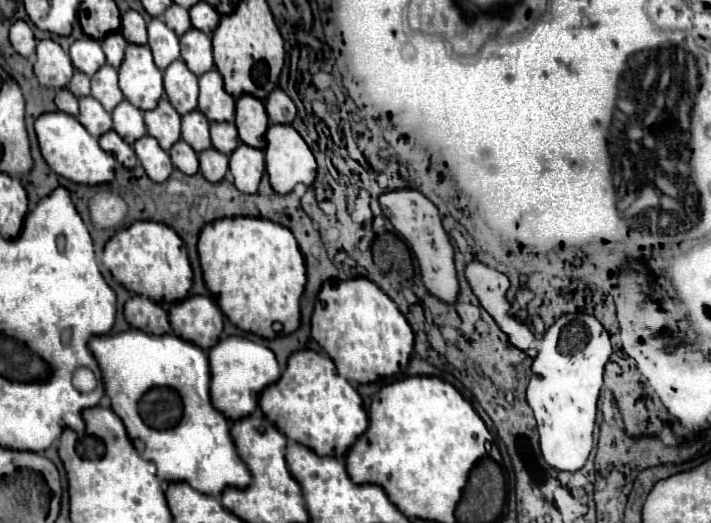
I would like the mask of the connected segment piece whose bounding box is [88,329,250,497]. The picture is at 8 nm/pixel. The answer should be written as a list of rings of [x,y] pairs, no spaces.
[[[138,329],[92,337],[88,345],[100,363],[106,395],[112,399],[112,411],[124,421],[128,437],[142,459],[156,465],[156,477],[160,481],[186,481],[196,491],[214,497],[220,497],[226,487],[250,485],[250,471],[242,463],[234,441],[230,439],[228,419],[210,403],[210,365],[206,351],[172,333],[154,337]]]

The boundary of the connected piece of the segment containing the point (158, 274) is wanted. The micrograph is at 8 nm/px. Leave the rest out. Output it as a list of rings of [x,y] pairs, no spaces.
[[[136,221],[128,229],[118,231],[104,247],[104,263],[114,279],[128,291],[146,299],[160,299],[164,309],[186,299],[188,291],[192,289],[194,275],[186,245],[178,233],[164,223]]]

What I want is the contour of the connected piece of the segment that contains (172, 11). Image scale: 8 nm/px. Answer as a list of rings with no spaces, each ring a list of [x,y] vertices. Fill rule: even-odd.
[[[176,3],[170,5],[170,7],[164,11],[162,19],[164,19],[164,23],[166,23],[178,37],[182,37],[182,35],[192,27],[190,17],[188,17],[188,11],[186,11],[184,7],[178,7]]]

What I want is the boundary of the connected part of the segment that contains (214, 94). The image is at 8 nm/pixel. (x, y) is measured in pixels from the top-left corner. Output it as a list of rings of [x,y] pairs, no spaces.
[[[216,69],[200,77],[200,97],[198,111],[202,111],[210,121],[234,121],[236,99],[226,93],[222,75]]]

